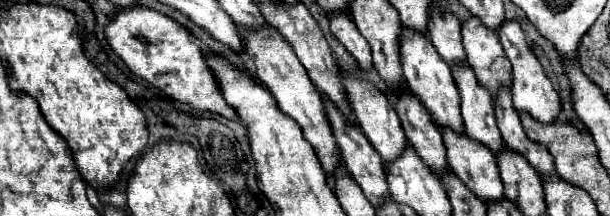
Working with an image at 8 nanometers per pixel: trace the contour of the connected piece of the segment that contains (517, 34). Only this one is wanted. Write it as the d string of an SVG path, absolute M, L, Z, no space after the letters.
M505 21L505 25L501 25L501 31L497 31L497 35L501 35L501 45L507 53L507 59L511 61L513 67L513 105L517 111L525 111L529 113L535 121L541 121L545 125L553 125L557 121L561 121L561 103L559 103L559 95L553 89L551 81L547 79L547 75L543 73L541 63L537 61L537 57L531 53L531 49L527 47L523 29L519 27L517 21Z

